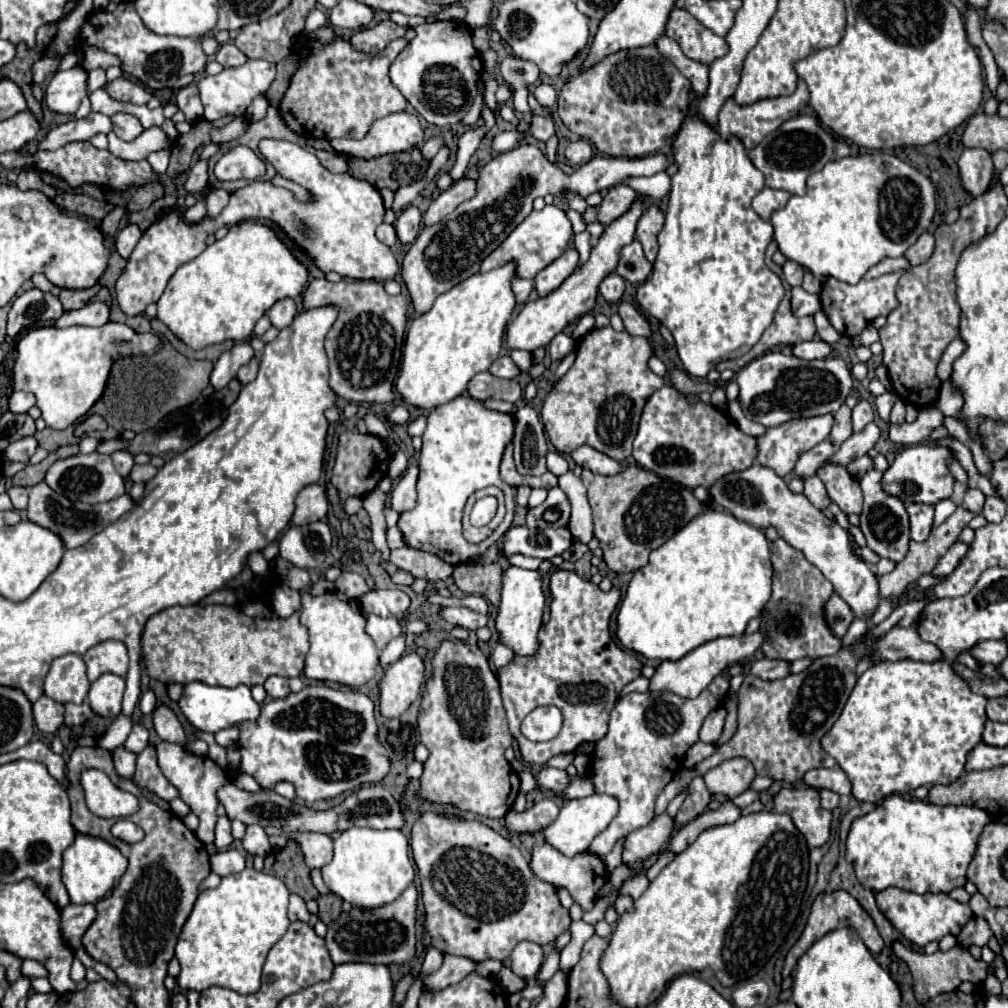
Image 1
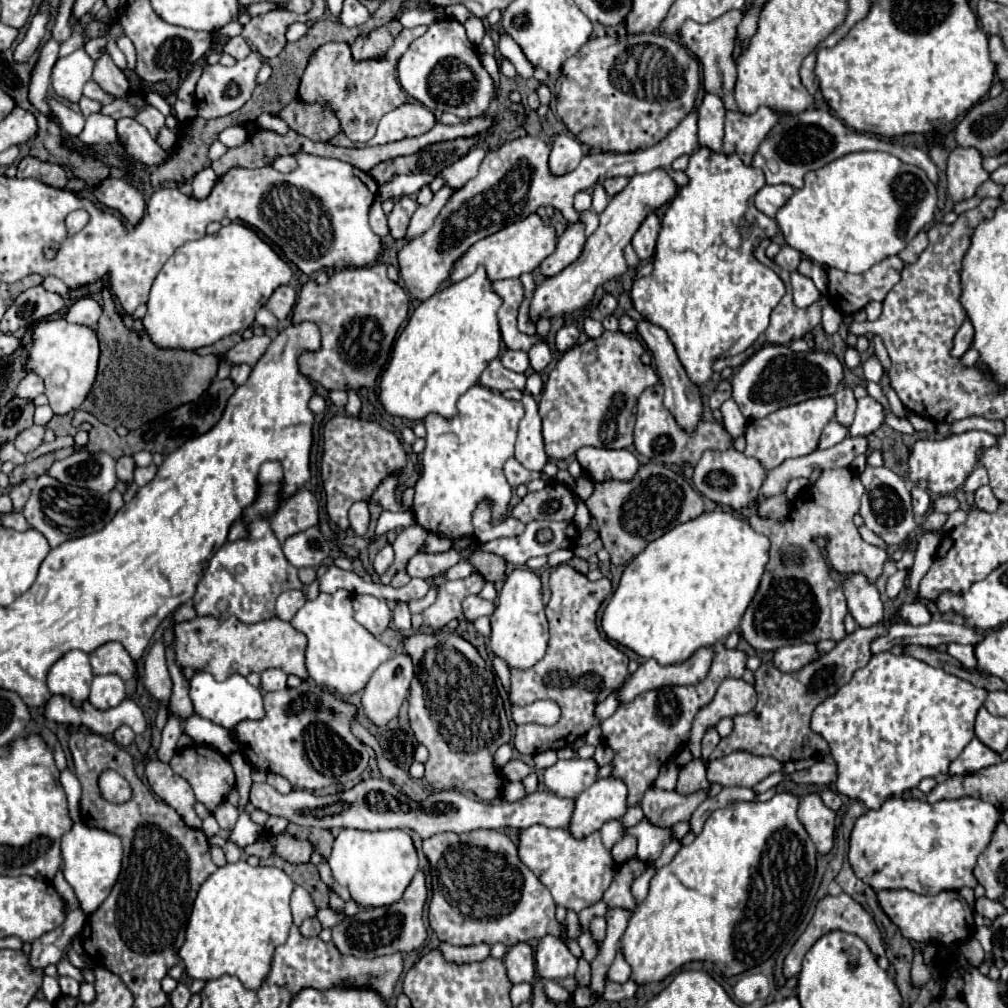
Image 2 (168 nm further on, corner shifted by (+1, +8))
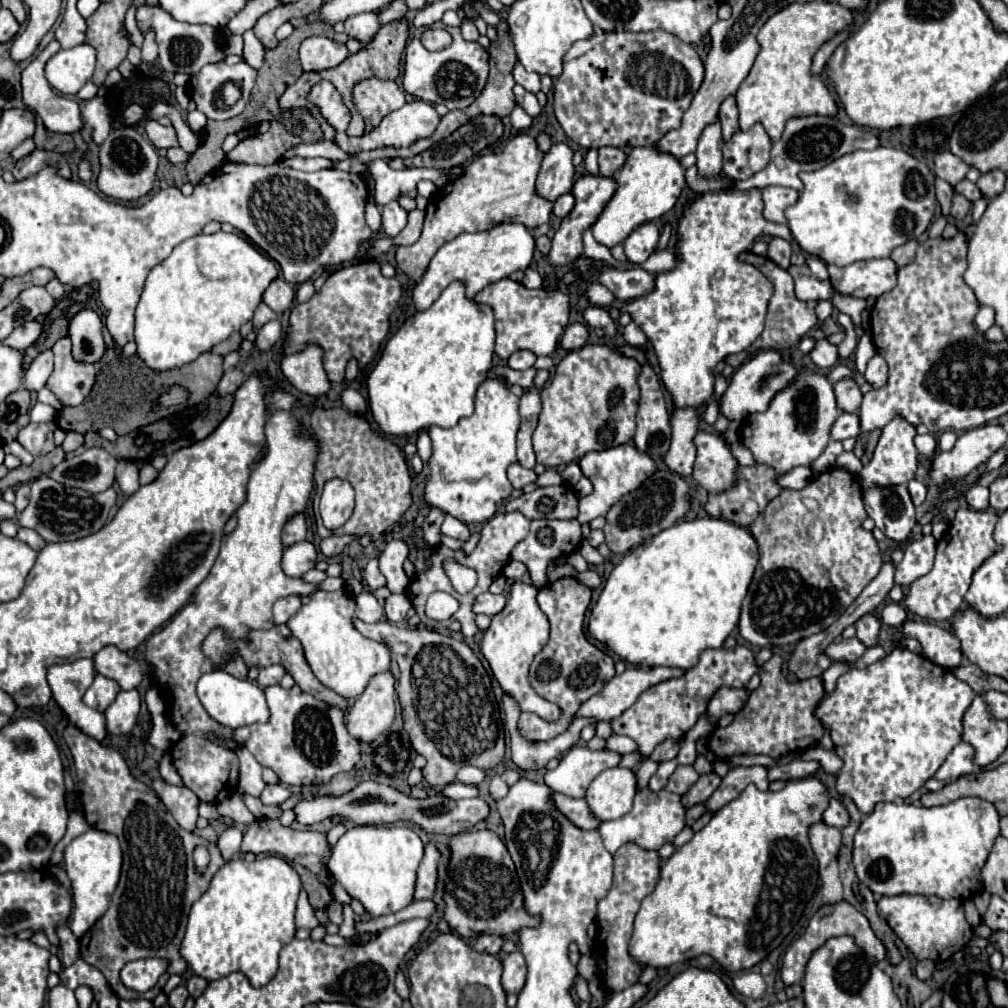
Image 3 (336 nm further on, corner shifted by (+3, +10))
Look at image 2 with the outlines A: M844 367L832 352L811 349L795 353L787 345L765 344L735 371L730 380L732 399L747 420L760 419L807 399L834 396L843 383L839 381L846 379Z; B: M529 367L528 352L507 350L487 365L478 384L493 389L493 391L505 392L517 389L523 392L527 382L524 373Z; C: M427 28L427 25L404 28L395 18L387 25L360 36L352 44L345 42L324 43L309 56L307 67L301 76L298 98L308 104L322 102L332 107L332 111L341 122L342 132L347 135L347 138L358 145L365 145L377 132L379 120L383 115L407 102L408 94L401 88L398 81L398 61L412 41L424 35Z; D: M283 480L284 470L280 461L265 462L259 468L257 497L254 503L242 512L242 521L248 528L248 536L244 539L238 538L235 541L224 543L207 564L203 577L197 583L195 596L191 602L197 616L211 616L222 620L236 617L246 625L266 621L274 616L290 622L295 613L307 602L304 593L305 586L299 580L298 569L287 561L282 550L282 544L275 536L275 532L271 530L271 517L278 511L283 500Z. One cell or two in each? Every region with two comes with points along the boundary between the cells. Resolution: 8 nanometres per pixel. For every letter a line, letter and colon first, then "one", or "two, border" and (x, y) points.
A: one
B: two, border (499, 357), (500, 361), (507, 368), (523, 373)
C: two, border (403, 27), (396, 35), (392, 45), (380, 58), (356, 61), (350, 54), (350, 44)
D: two, border (303, 591), (295, 588), (283, 590), (275, 600), (274, 613), (276, 615)

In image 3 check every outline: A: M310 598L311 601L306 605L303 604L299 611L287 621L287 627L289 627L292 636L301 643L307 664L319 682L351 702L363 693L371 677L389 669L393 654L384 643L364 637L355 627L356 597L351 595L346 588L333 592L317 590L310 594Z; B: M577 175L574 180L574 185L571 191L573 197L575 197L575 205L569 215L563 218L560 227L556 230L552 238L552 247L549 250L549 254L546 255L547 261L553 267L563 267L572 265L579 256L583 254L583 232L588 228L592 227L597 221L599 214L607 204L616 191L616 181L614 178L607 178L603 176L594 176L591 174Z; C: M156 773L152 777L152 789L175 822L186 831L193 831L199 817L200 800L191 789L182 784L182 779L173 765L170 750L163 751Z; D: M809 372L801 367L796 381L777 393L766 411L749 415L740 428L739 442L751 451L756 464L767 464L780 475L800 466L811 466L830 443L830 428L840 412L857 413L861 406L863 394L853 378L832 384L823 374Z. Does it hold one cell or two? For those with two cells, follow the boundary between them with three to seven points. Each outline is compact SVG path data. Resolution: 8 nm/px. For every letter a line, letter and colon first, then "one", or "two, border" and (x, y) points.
A: one
B: one
C: two, border (157, 775), (162, 776), (173, 784), (182, 784)
D: two, border (834, 384), (835, 403), (840, 411)

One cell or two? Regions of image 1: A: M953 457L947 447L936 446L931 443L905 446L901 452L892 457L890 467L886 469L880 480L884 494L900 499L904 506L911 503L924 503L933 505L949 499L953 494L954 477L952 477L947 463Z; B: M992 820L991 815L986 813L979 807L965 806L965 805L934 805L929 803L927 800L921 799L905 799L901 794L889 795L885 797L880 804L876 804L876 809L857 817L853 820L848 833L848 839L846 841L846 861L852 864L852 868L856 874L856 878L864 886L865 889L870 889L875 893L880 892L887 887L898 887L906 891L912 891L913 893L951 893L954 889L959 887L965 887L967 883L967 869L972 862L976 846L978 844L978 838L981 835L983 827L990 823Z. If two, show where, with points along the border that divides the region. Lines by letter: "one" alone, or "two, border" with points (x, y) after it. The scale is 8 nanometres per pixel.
A: one
B: one

